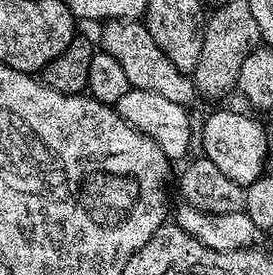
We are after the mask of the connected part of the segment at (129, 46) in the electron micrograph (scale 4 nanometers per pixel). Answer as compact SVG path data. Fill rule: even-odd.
M112 18L101 27L101 30L101 53L113 56L119 61L128 76L128 84L131 88L156 92L156 96L165 96L174 104L193 107L194 98L199 97L193 77L180 72L180 68L176 68L176 64L172 64L172 60L168 60L168 56L160 52L160 47L156 45L156 40L152 40L152 32L148 32L145 21L136 18Z

